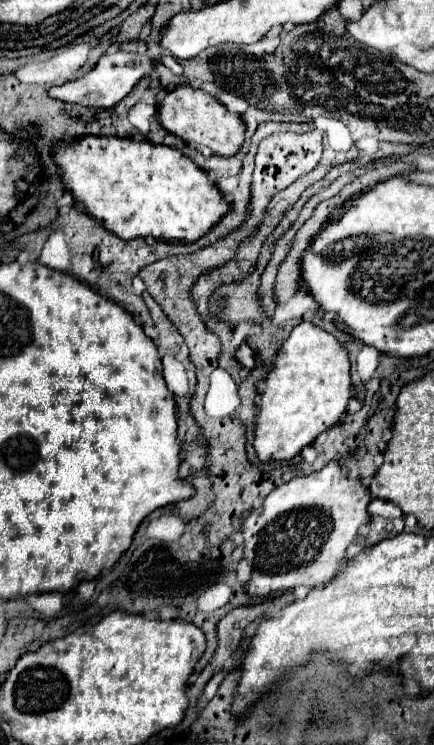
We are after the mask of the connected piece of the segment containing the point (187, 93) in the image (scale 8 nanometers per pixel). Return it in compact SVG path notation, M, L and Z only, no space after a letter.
M188 84L176 86L176 90L168 92L166 98L158 104L158 122L170 134L178 136L186 144L200 144L210 148L214 154L232 156L240 150L244 142L244 122L240 116L228 112L214 96L194 90Z

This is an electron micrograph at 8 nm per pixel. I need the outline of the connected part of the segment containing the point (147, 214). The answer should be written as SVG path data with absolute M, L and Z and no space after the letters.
M82 136L80 140L66 140L64 144L54 144L52 146L52 162L56 164L58 172L60 172L60 180L64 184L64 188L72 194L74 202L84 204L88 216L92 216L96 222L100 222L102 228L106 228L108 232L116 234L122 240L132 240L132 238L144 238L144 236L154 236L156 240L162 242L194 242L196 238L200 238L202 234L206 234L226 212L228 212L228 202L222 198L220 190L216 188L214 182L210 182L204 174L204 170L200 170L188 156L184 156L178 150L172 150L168 146L156 146L152 142L146 140L134 140L134 138L120 138L120 136Z

